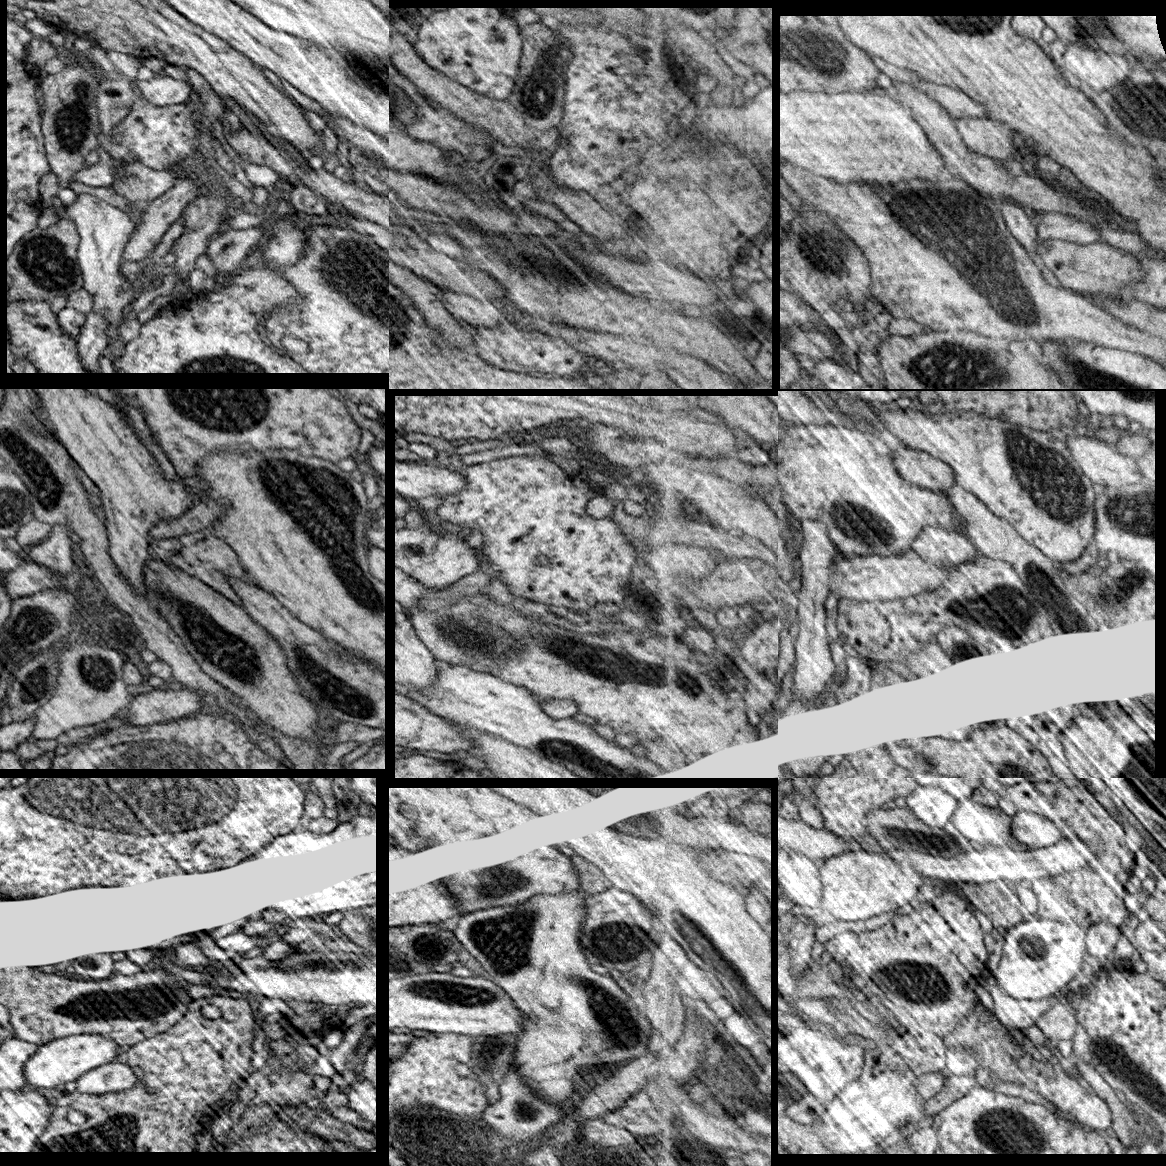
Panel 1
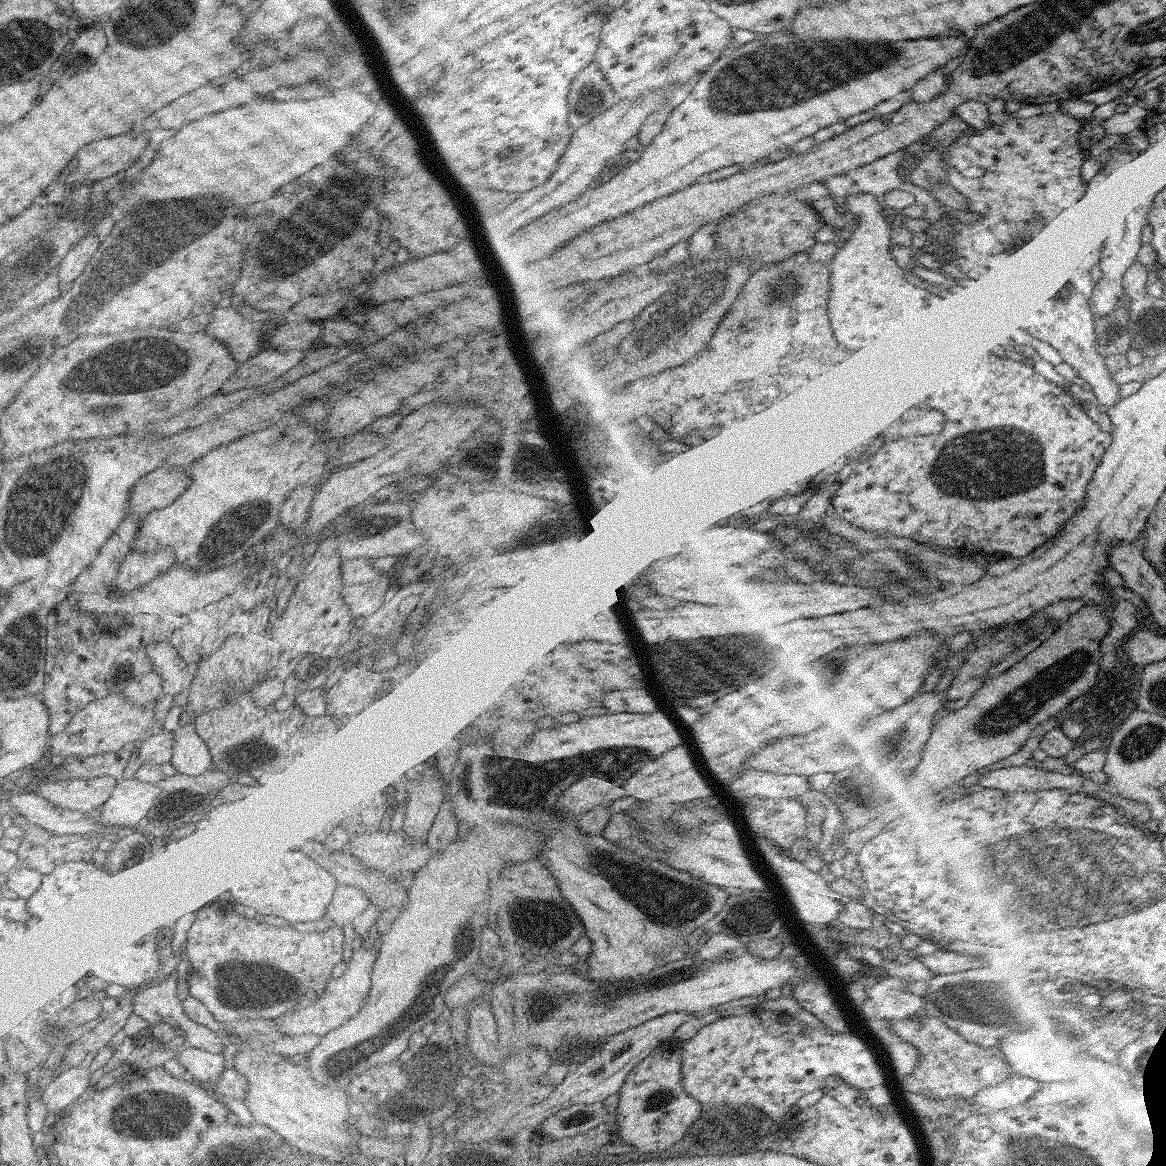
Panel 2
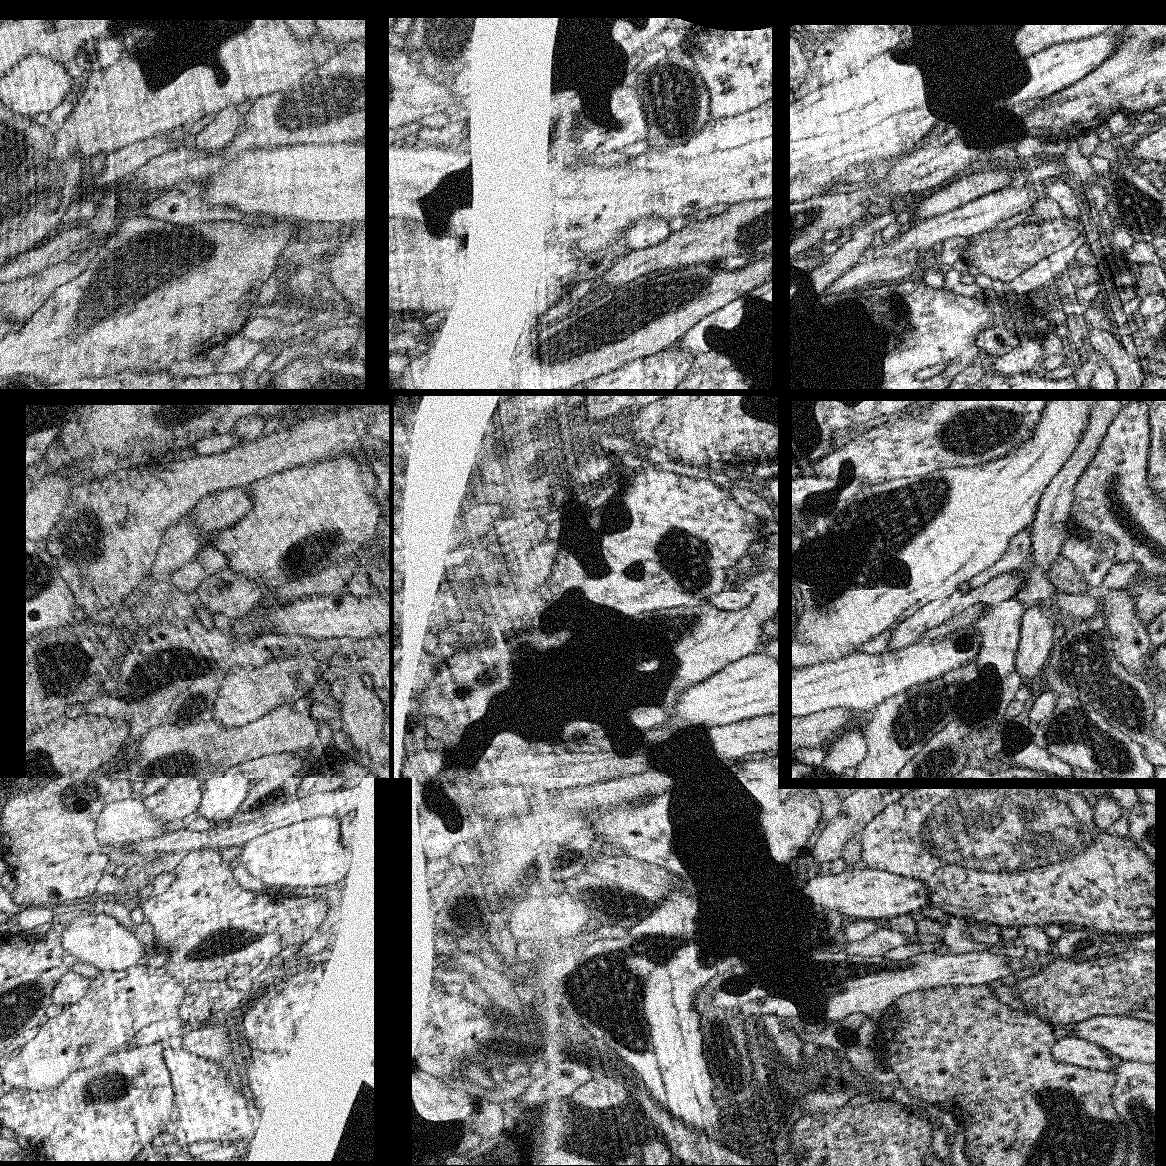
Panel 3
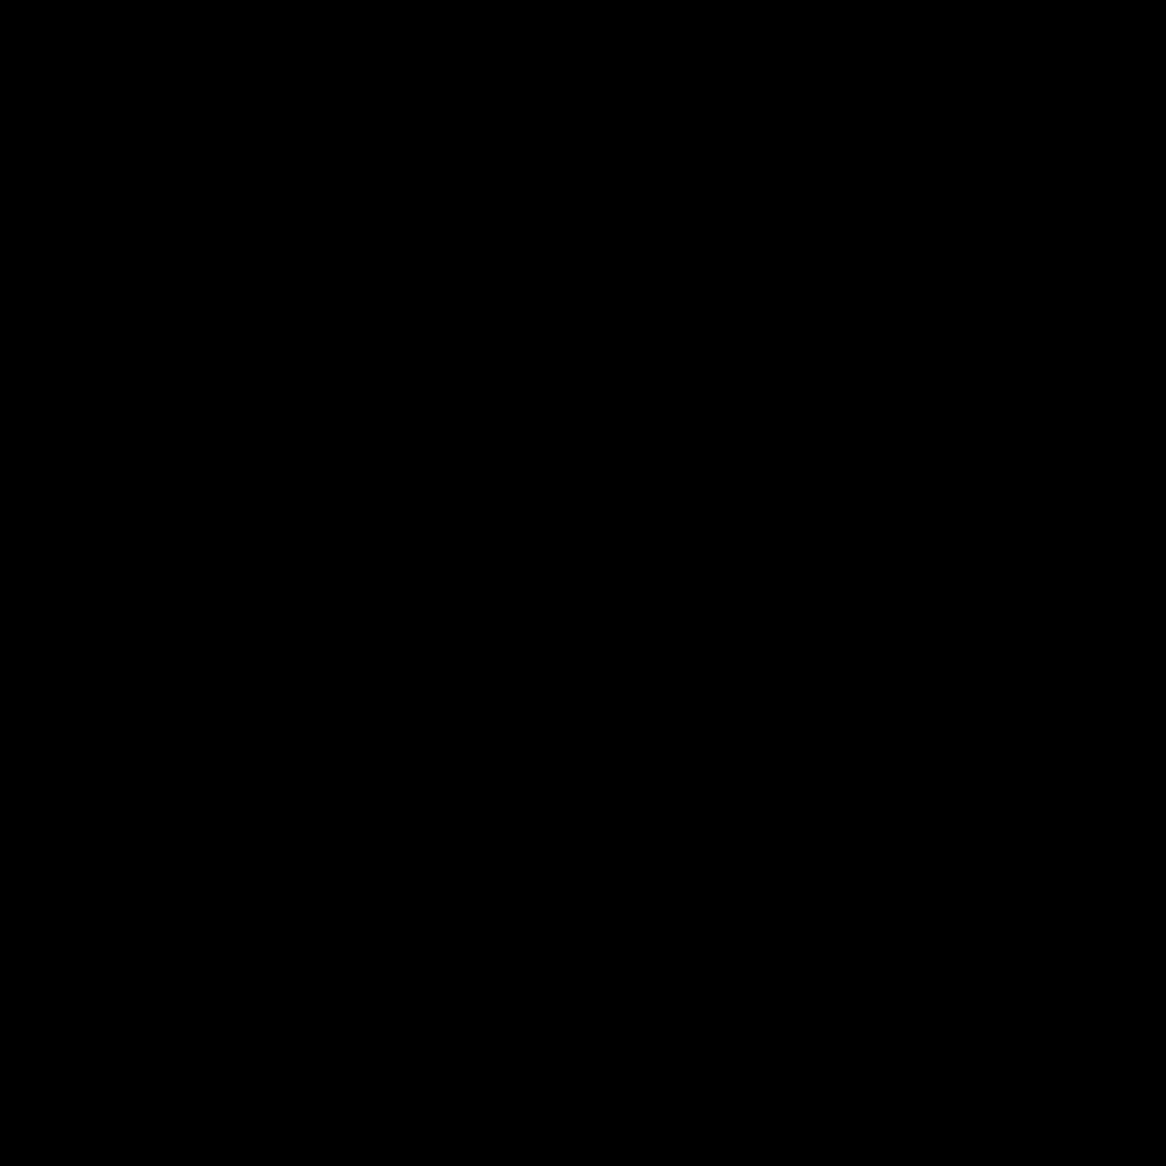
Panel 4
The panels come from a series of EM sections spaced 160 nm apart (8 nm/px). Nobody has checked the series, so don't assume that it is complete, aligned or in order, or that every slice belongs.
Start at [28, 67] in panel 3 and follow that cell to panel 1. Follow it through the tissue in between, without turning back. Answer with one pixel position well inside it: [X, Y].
[1098, 72]

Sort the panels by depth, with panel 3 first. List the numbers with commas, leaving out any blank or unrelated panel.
3, 1, 2

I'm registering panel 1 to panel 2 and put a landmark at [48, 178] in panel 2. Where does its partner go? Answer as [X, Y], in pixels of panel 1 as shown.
[1067, 160]

